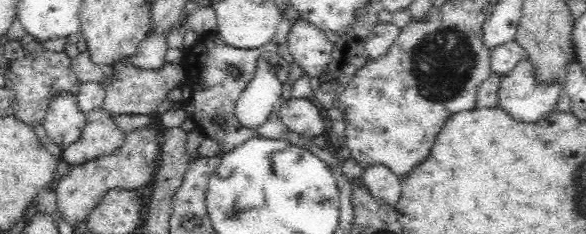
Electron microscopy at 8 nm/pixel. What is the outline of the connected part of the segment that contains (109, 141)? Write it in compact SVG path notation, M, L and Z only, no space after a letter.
M105 109L92 110L86 113L85 128L82 129L81 136L59 154L62 164L85 164L89 160L105 156L121 144L123 134Z

